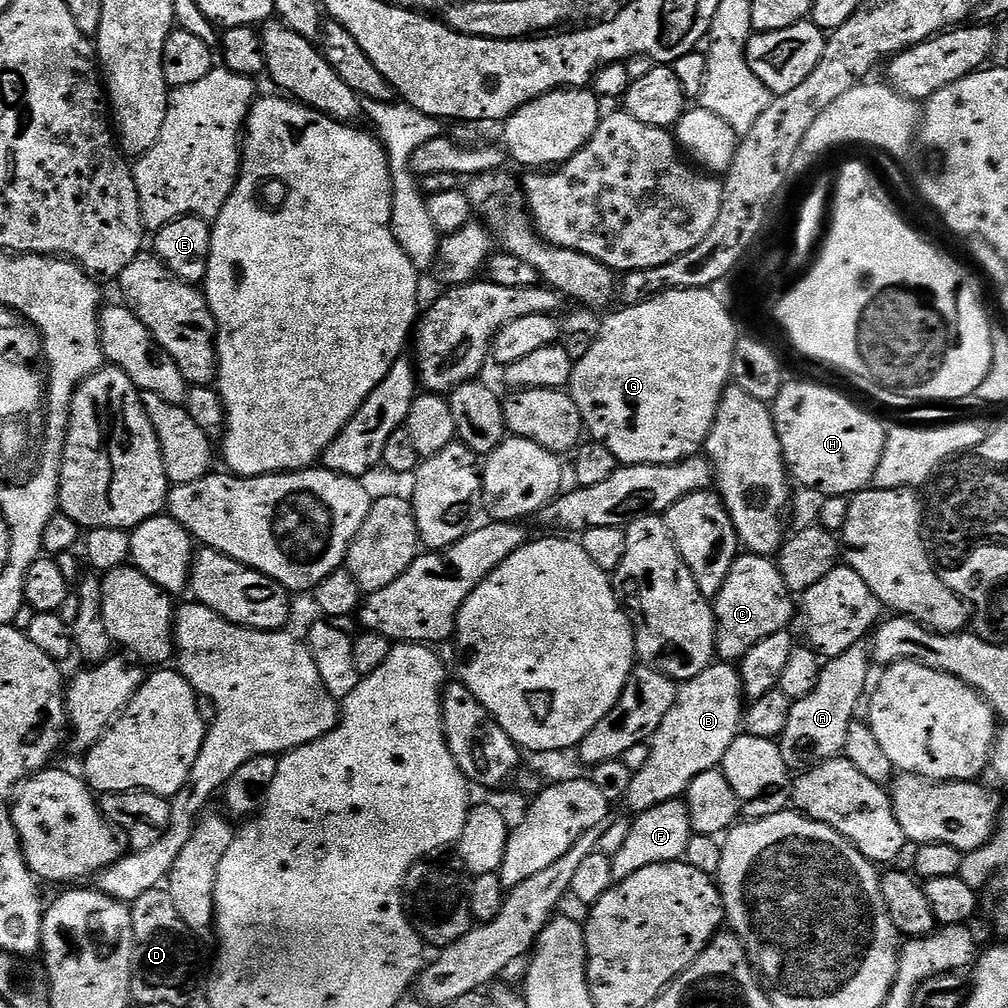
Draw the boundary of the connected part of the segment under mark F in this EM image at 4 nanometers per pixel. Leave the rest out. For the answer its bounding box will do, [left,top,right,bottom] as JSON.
[611,799,693,881]

